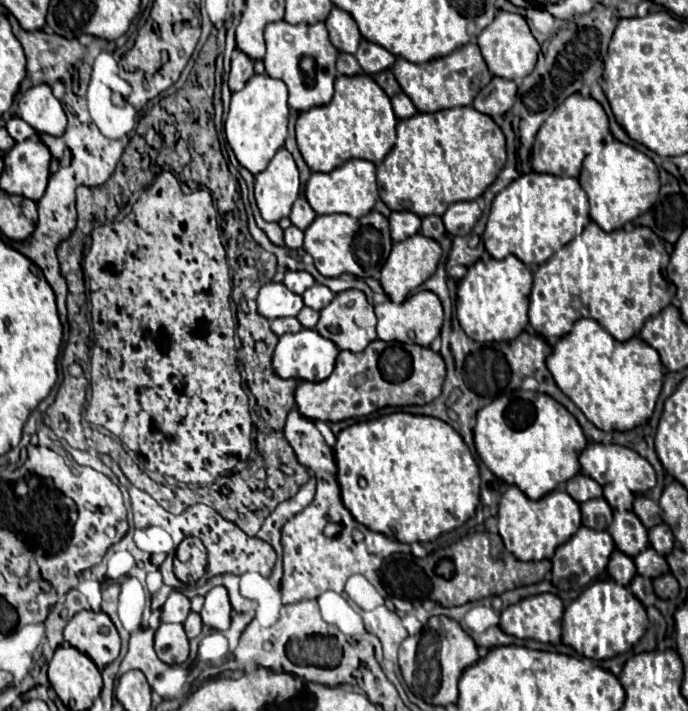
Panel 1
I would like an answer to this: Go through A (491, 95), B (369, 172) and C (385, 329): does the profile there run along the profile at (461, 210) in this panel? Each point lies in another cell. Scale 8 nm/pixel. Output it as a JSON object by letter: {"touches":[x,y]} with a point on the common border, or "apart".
{"A":"apart","B":"apart","C":"apart"}

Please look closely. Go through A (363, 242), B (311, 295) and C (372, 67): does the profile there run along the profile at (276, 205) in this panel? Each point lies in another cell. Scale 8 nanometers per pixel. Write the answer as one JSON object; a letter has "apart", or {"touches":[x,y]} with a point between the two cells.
{"A":"apart","B":"apart","C":"apart"}

